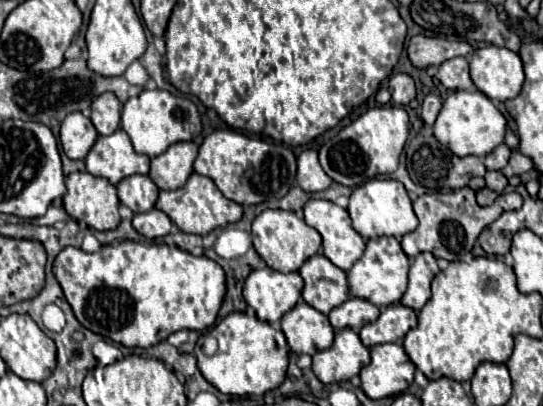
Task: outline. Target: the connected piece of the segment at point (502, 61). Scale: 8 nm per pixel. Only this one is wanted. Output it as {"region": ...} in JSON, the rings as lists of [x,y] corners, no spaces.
{"region":[[[487,45],[477,49],[469,67],[475,87],[489,99],[509,101],[519,95],[525,81],[521,57],[505,47]]]}

